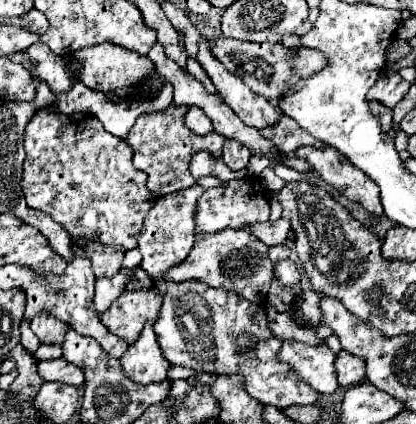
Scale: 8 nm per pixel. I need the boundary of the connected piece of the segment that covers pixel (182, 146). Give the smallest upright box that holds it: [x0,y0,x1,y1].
[127,106,225,196]

